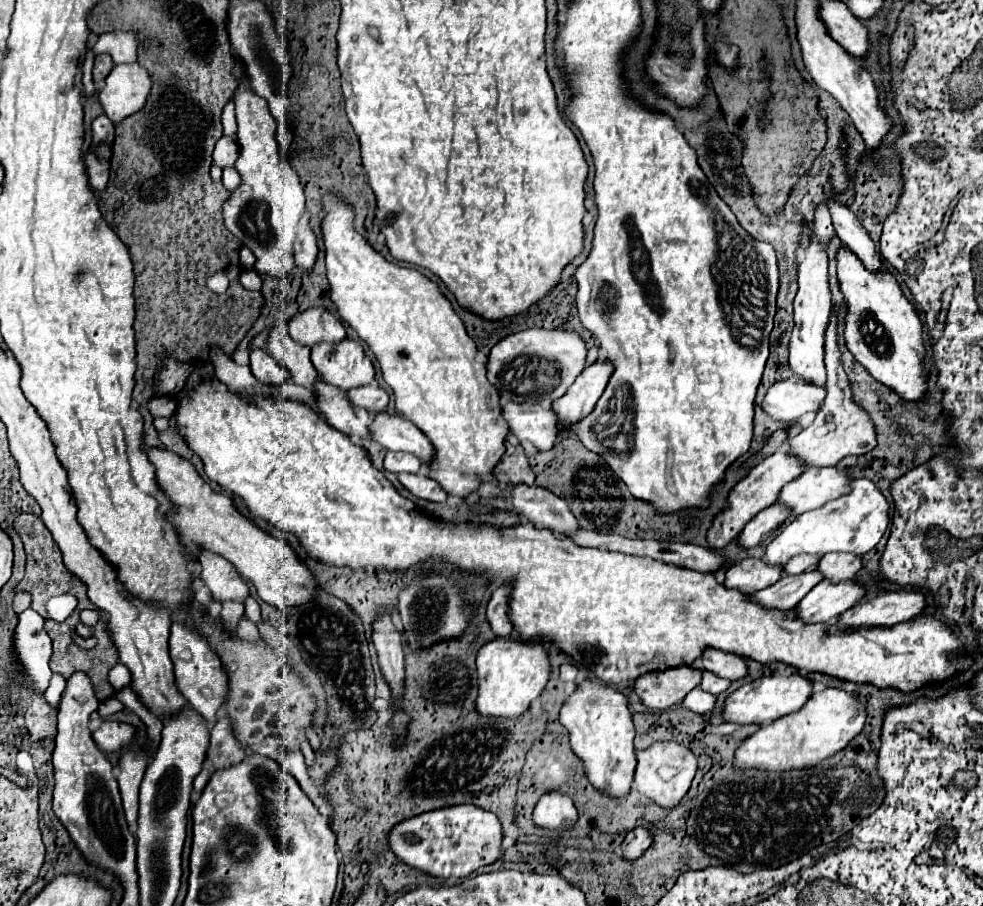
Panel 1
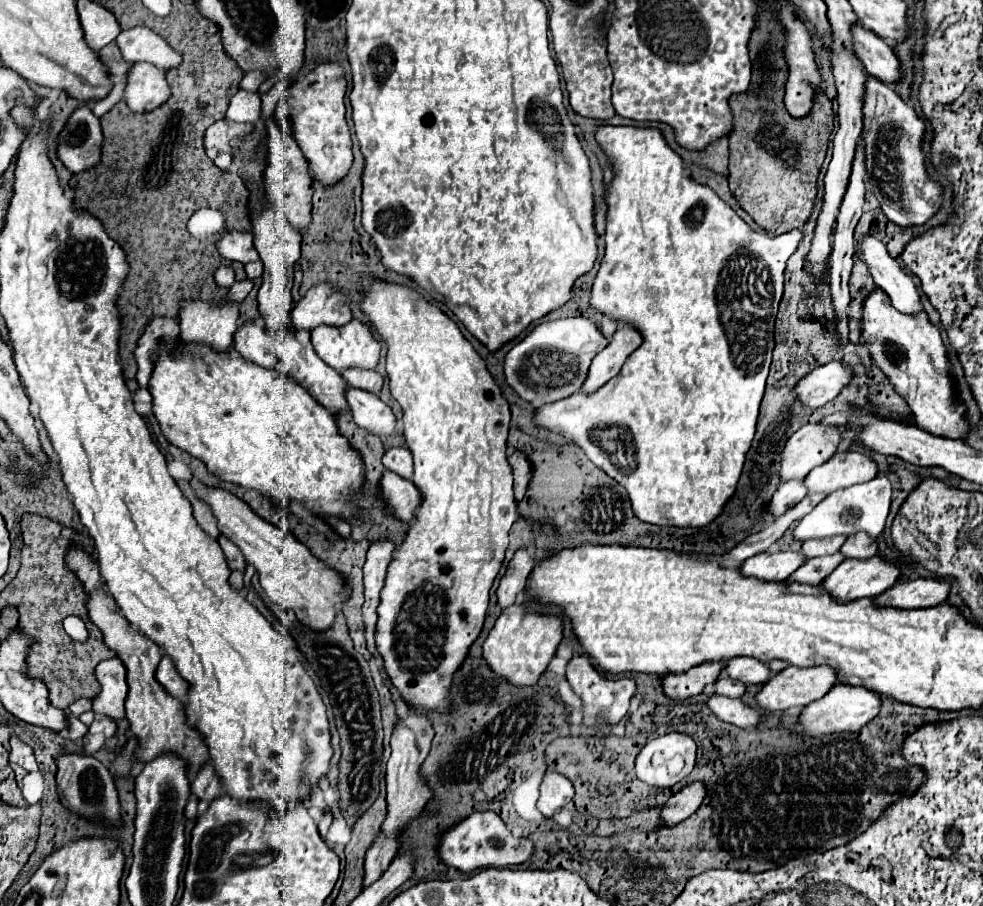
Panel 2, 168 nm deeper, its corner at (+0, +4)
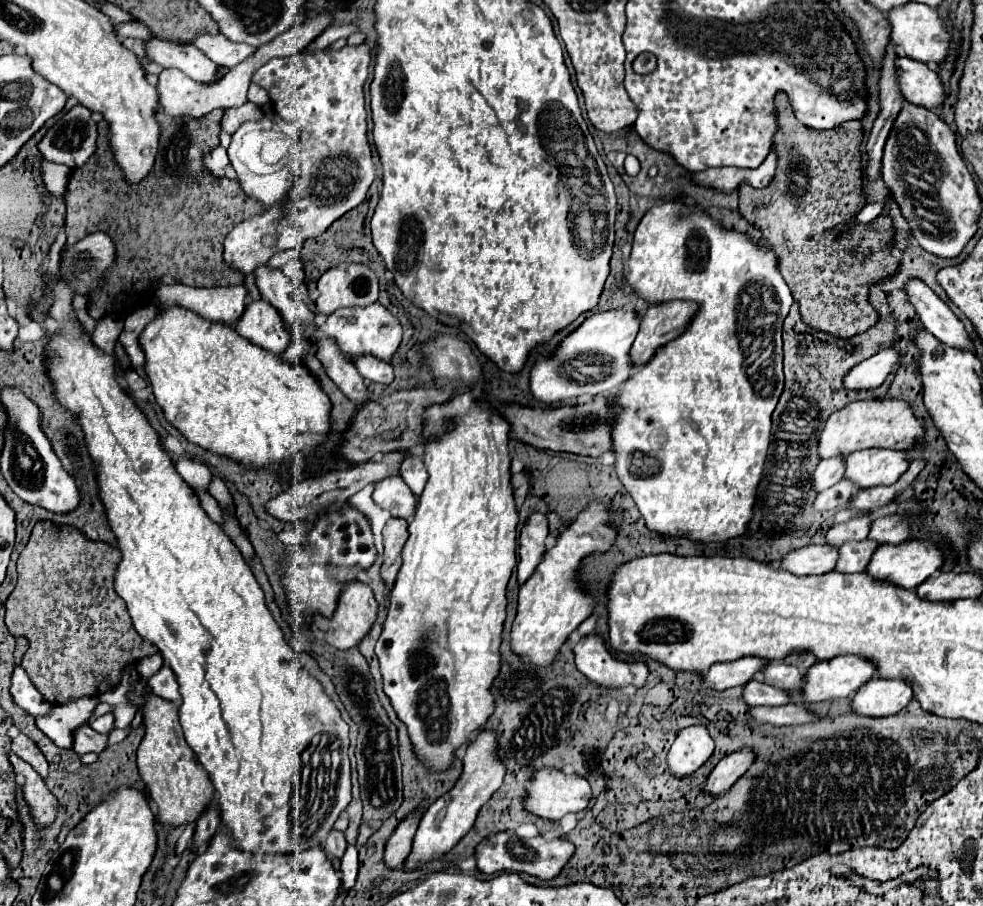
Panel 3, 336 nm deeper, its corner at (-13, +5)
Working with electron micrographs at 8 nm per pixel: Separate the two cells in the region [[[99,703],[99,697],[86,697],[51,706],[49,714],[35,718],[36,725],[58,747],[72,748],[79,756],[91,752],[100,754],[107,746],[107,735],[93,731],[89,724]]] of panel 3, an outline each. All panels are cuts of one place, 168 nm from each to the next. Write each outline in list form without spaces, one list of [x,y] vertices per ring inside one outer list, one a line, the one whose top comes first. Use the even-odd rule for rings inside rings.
[[[86,697],[51,706],[49,714],[35,718],[36,725],[58,747],[71,749],[74,730],[91,720],[91,715],[99,703],[101,703],[99,697]]]
[[[89,722],[79,725],[72,735],[73,745],[72,749],[79,756],[85,753],[97,753],[100,754],[107,746],[107,735],[93,731]]]

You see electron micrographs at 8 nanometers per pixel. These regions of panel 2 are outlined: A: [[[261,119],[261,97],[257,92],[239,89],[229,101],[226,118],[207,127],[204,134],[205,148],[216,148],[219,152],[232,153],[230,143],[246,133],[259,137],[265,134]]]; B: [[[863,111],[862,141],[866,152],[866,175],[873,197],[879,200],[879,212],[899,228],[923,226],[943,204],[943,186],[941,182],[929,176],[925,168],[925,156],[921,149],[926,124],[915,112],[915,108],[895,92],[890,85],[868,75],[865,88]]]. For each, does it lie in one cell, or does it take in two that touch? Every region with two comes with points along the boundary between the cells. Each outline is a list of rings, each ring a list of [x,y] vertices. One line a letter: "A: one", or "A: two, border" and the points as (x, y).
A: two, border (226, 118), (238, 122), (251, 122), (253, 124), (253, 132)
B: one

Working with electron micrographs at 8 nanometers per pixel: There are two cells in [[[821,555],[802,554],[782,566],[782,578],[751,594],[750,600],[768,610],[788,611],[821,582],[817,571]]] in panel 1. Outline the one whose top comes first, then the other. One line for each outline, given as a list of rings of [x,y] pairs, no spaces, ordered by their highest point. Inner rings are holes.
[[[802,554],[782,566],[782,576],[796,576],[817,570],[821,555]]]
[[[817,570],[796,576],[782,576],[780,580],[751,594],[750,600],[768,610],[788,611],[794,608],[811,589],[821,582]]]

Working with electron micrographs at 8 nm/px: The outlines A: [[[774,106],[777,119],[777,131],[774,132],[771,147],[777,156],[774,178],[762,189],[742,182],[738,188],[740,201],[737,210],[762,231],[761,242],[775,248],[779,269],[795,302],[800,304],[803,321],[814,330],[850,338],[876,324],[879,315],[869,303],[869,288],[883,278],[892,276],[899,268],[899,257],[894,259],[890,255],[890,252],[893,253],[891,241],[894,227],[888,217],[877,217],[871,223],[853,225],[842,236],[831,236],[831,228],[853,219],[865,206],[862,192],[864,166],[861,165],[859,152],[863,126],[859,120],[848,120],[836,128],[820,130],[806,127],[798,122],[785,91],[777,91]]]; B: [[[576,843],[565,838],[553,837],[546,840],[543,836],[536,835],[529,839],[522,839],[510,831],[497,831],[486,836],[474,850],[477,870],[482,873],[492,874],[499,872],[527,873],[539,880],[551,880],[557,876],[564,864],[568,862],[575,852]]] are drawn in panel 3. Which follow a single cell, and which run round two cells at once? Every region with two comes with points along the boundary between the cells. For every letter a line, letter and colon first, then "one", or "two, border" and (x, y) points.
A: one
B: one

